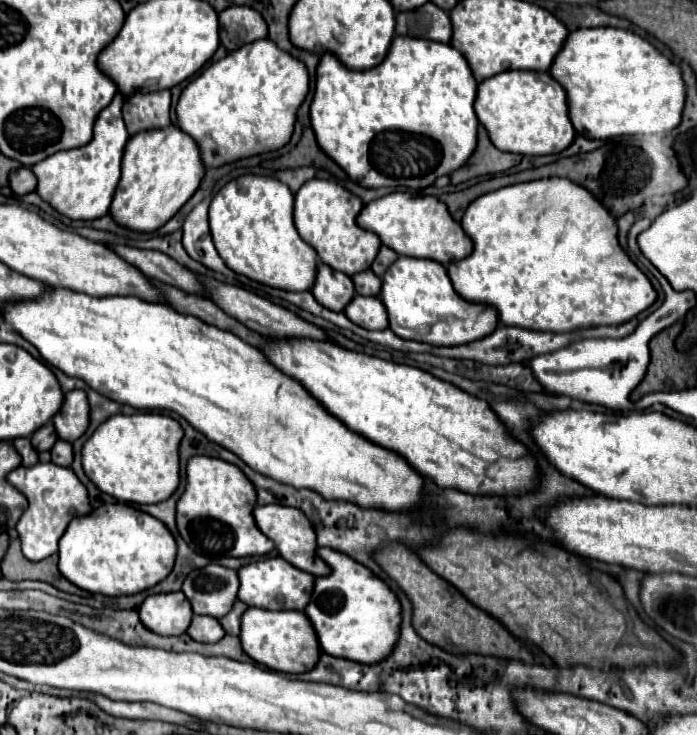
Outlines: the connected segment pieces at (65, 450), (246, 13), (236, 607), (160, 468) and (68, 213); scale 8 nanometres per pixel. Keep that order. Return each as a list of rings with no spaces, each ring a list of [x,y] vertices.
[[[59,439],[57,445],[53,445],[53,449],[51,449],[51,461],[53,461],[55,465],[69,467],[71,461],[73,461],[73,449],[71,449],[71,443]]]
[[[231,5],[219,13],[221,43],[233,51],[249,41],[267,37],[267,23],[259,11],[247,5]]]
[[[235,601],[233,603],[233,607],[231,607],[231,611],[225,615],[225,617],[221,617],[219,619],[219,623],[223,625],[223,629],[227,631],[227,633],[231,633],[231,635],[239,635],[239,629],[241,629],[241,615],[243,615],[243,611],[247,609],[247,605],[243,603],[243,601]]]
[[[135,413],[109,417],[85,441],[81,465],[85,475],[103,493],[125,503],[165,501],[179,485],[179,441],[181,425],[161,413]]]
[[[117,93],[113,101],[99,113],[95,121],[93,139],[85,147],[55,153],[31,167],[39,181],[37,193],[47,203],[51,203],[61,215],[69,219],[93,221],[109,213],[115,189],[121,179],[123,149],[129,141],[129,133],[121,115],[121,105],[123,105],[123,95]]]

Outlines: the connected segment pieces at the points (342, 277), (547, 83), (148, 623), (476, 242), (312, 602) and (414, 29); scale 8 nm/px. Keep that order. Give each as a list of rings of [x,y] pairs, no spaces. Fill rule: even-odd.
[[[321,263],[317,267],[317,277],[315,277],[315,285],[311,293],[327,309],[343,311],[347,303],[353,299],[355,289],[353,289],[353,281],[349,275],[329,269],[329,265]]]
[[[503,71],[479,83],[475,113],[485,125],[493,145],[521,155],[551,155],[565,151],[577,131],[569,119],[567,93],[549,73]]]
[[[181,591],[149,595],[137,609],[143,625],[159,635],[181,635],[191,623],[191,605]]]
[[[537,179],[481,195],[467,207],[461,227],[471,237],[473,251],[465,259],[453,261],[447,273],[461,297],[495,307],[503,325],[553,333],[619,325],[645,311],[657,297],[649,279],[621,249],[611,213],[587,189],[569,179]]]
[[[319,547],[317,555],[331,567],[331,573],[315,579],[305,615],[313,623],[321,651],[357,663],[385,659],[397,641],[401,623],[401,605],[395,593],[365,565],[353,561],[345,553]]]
[[[431,1],[421,5],[419,9],[405,11],[397,15],[397,35],[409,35],[409,37],[425,37],[439,43],[449,43],[453,37],[453,25],[447,15],[447,11],[439,9]]]

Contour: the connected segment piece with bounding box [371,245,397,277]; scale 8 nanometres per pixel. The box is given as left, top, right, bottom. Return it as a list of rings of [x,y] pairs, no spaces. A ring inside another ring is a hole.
[[[383,245],[383,247],[379,249],[373,265],[371,265],[371,271],[373,271],[377,277],[381,277],[381,275],[385,273],[385,269],[387,269],[395,259],[397,259],[397,253],[395,253],[393,249],[389,249],[389,247]]]

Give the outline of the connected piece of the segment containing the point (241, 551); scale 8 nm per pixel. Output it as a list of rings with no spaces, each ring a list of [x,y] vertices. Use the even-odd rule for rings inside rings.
[[[195,455],[187,461],[187,487],[183,495],[177,501],[177,531],[183,537],[183,541],[199,555],[205,555],[209,559],[221,559],[221,557],[255,557],[269,553],[275,545],[271,539],[267,539],[255,525],[253,519],[253,507],[255,507],[255,489],[251,481],[243,475],[241,469],[235,465],[223,461],[223,459],[211,459]]]

